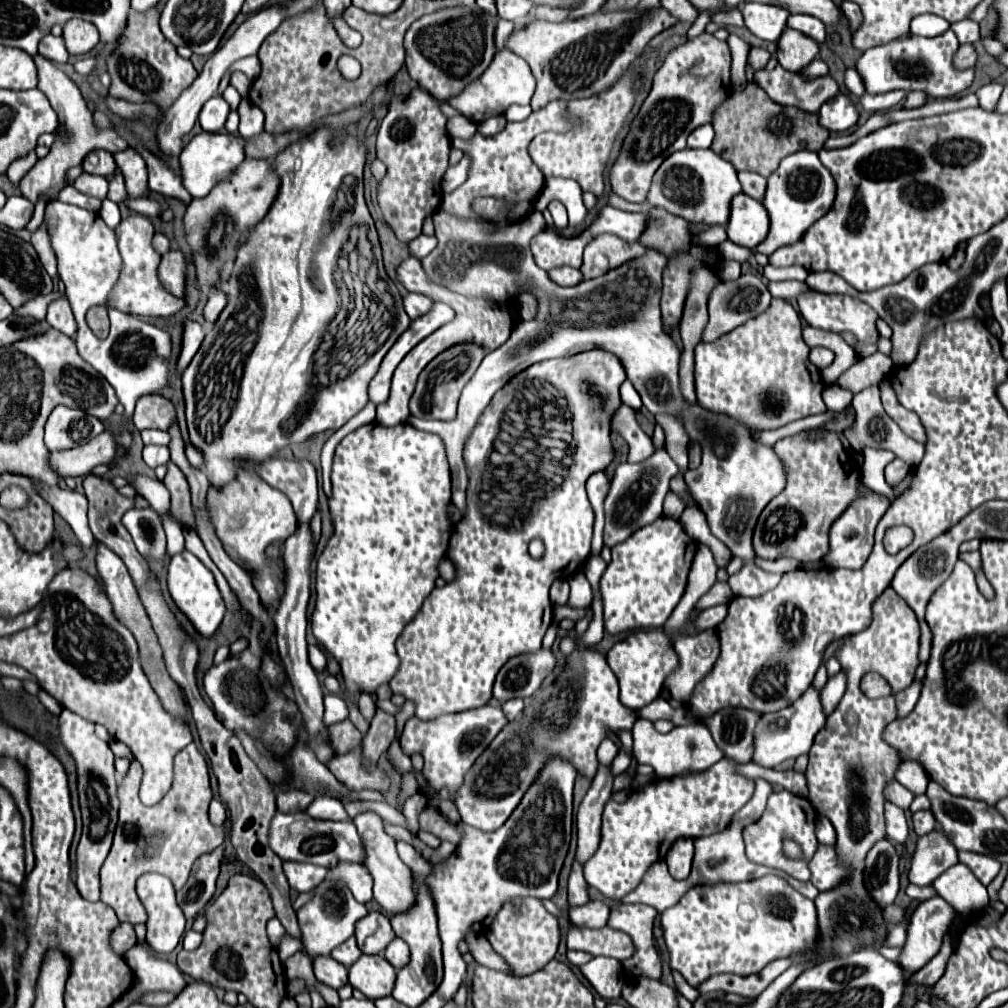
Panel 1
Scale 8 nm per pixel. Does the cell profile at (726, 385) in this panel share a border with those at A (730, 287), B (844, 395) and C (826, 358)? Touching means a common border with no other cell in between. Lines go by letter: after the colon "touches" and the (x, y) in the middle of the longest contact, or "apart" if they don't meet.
A: touches (740, 325)
B: touches (822, 397)
C: touches (812, 362)

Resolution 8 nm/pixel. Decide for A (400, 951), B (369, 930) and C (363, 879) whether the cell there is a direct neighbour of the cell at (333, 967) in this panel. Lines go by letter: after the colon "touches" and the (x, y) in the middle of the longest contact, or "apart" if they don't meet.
A: apart
B: apart
C: apart

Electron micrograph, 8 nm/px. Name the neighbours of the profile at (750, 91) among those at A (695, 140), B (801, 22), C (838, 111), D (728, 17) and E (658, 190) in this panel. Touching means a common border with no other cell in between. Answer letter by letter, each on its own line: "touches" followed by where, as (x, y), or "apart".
A: touches (714, 134)
B: apart
C: touches (822, 123)
D: apart
E: touches (724, 158)

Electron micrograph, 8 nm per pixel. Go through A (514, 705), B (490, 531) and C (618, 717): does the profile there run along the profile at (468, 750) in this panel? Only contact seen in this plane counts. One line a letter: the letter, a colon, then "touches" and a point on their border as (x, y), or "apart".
A: touches (505, 713)
B: touches (450, 713)
C: touches (478, 757)

